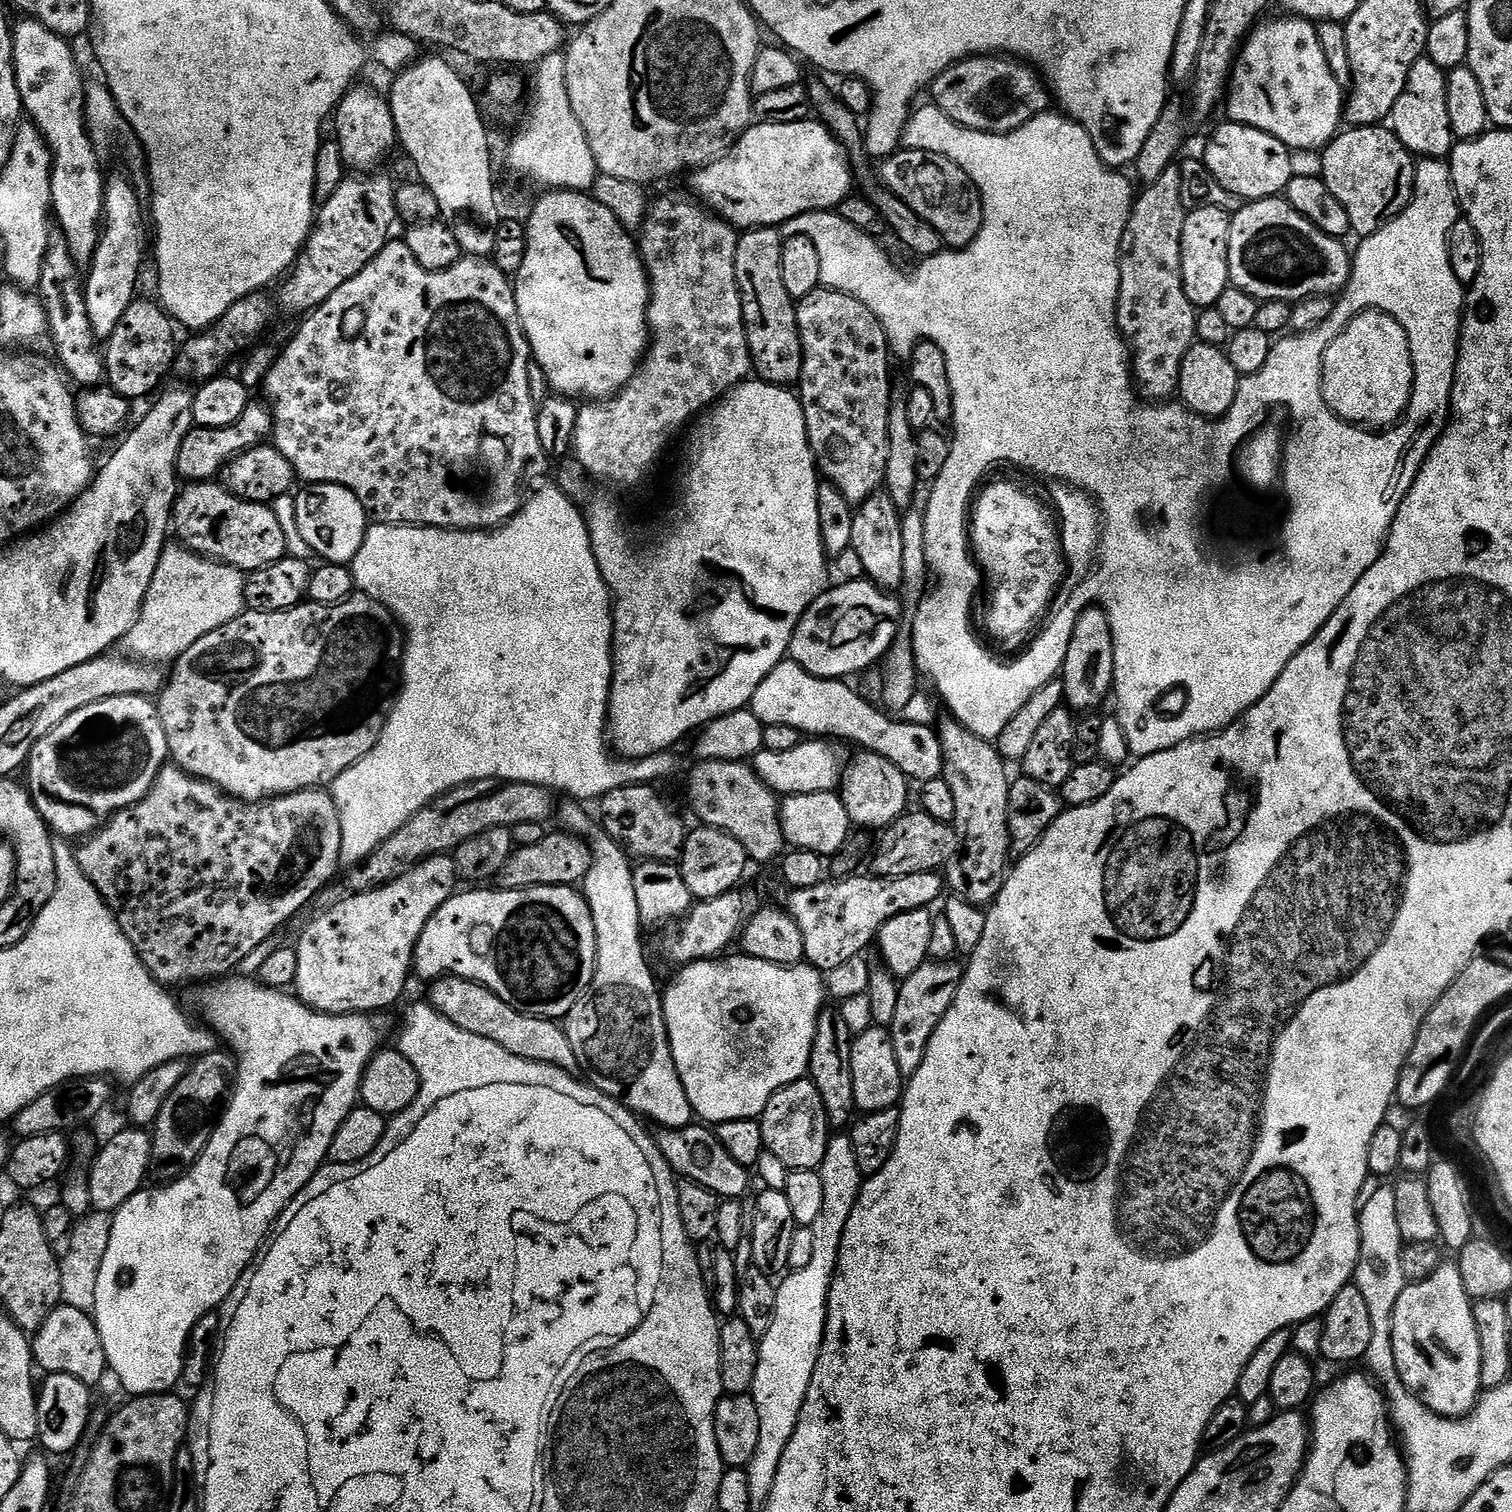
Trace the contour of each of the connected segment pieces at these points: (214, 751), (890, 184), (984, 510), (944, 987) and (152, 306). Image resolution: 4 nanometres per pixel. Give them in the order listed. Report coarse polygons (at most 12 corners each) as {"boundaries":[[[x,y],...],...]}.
{"boundaries":[[[353,594],[171,665],[171,763],[245,802],[370,754],[404,658]],[[900,150],[883,187],[949,249],[984,224],[975,184],[950,158]],[[983,485],[970,543],[988,632],[1033,639],[1065,575],[1057,525],[1028,492]],[[929,959],[903,977],[890,1025],[911,1078],[958,994],[964,968]],[[133,300],[106,340],[107,387],[151,397],[178,355],[174,321]]]}

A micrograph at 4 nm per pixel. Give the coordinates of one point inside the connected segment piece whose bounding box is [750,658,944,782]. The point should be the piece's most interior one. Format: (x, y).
(789, 696)

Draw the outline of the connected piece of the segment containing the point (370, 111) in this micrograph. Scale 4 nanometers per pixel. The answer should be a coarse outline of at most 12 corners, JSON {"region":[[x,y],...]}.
{"region":[[353,86],[336,105],[345,169],[368,174],[397,147],[387,95]]}

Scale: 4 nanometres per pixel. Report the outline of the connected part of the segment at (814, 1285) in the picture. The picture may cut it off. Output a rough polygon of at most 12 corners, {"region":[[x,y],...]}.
{"region":[[851,1135],[818,1171],[813,1257],[779,1281],[750,1395],[751,1507],[768,1501],[824,1341],[862,1173]]}

